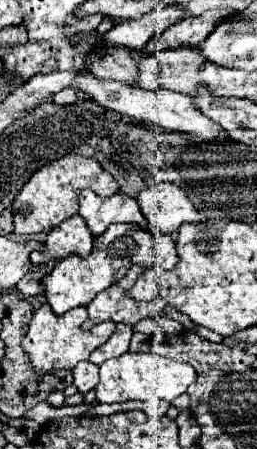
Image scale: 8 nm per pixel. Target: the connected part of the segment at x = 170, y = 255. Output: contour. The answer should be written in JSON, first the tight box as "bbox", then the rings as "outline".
{"bbox":[44,224,178,314],"outline":[[[112,224],[102,236],[94,238],[94,248],[90,256],[82,258],[78,254],[70,254],[62,258],[52,272],[44,276],[44,286],[46,286],[46,298],[48,304],[56,314],[64,314],[70,308],[76,306],[88,306],[92,298],[102,292],[104,288],[112,286],[118,282],[132,264],[138,266],[162,266],[172,270],[178,264],[178,254],[176,254],[176,244],[170,234],[156,236],[148,228],[136,226],[132,232],[130,224]]]}

